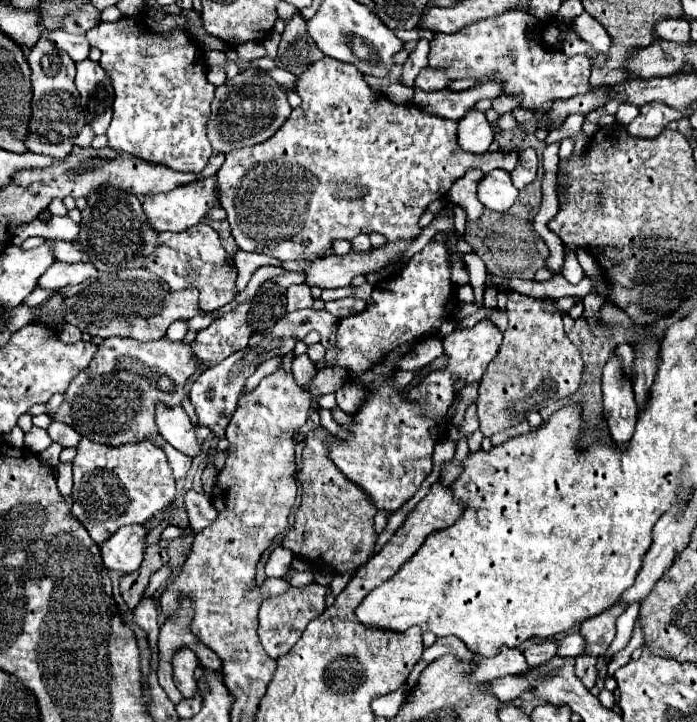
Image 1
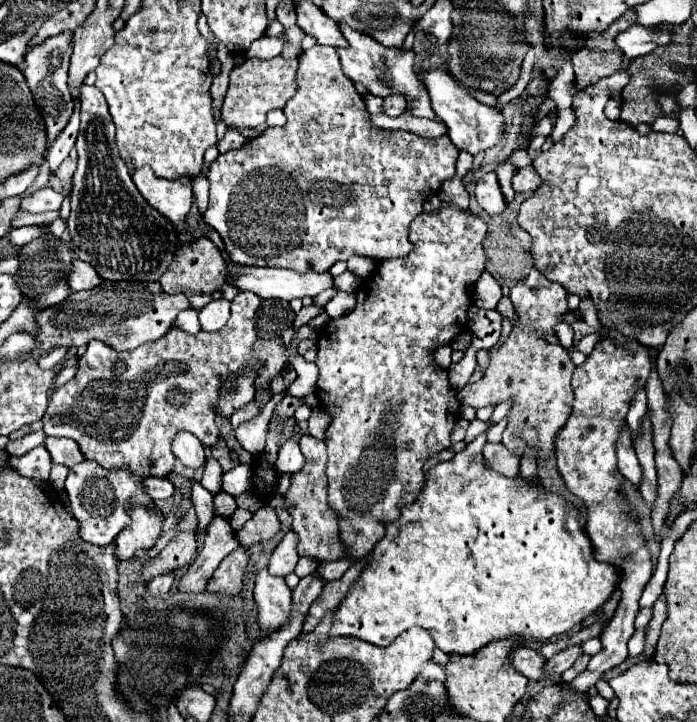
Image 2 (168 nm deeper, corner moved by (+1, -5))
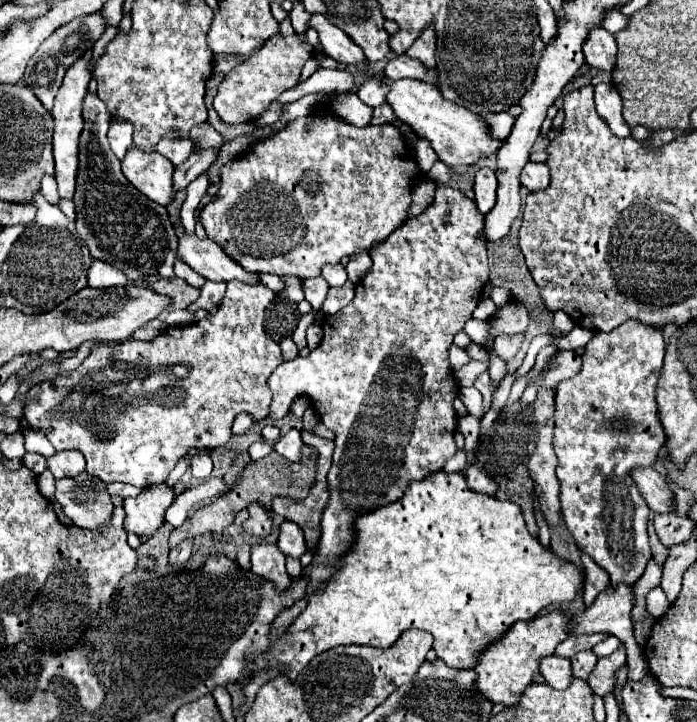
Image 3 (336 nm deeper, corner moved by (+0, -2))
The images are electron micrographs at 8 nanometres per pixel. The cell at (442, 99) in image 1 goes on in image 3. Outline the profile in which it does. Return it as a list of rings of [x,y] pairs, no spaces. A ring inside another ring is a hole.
[[[355,93],[337,95],[331,101],[331,111],[335,111],[347,123],[353,123],[357,127],[367,127],[367,125],[371,125],[371,119],[373,119],[373,109],[369,105],[361,103],[361,99]]]

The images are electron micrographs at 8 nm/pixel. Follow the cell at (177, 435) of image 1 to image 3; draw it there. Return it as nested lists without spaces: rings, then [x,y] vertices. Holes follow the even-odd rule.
[[[191,455],[191,457],[189,457],[189,463],[191,463],[191,473],[193,473],[193,477],[197,477],[197,479],[207,479],[207,477],[211,475],[213,463],[211,463],[209,457]]]

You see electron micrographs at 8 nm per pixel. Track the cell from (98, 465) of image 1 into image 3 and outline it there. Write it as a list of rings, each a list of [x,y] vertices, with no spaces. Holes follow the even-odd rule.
[[[83,471],[77,479],[57,481],[55,487],[57,503],[77,527],[101,531],[109,525],[115,505],[101,479],[93,479],[93,475]]]

